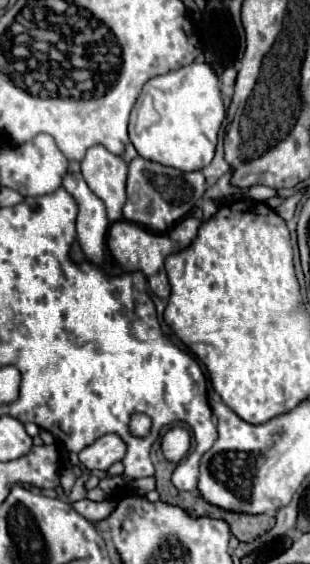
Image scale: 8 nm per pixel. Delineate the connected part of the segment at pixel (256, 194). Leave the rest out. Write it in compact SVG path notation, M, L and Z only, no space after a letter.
M265 185L252 186L246 193L247 197L251 200L256 200L258 202L264 202L265 200L277 195L273 193L272 188Z

